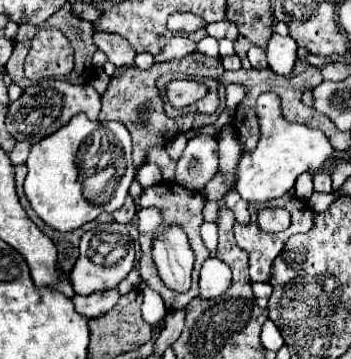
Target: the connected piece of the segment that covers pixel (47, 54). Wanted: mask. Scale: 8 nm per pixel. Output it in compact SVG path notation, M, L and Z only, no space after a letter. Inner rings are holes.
M40 29L33 37L25 58L24 72L28 79L58 78L74 67L74 55L68 39L58 29Z

